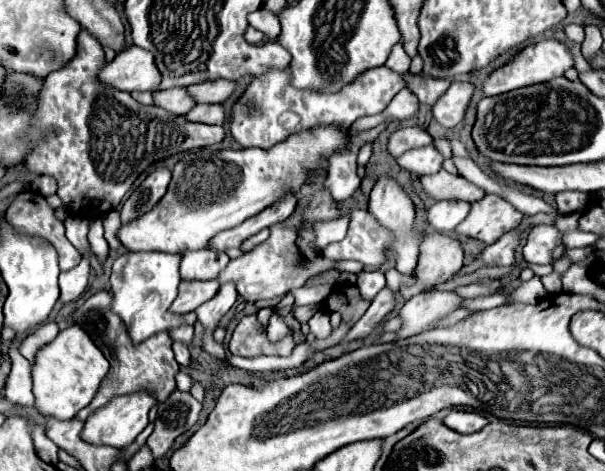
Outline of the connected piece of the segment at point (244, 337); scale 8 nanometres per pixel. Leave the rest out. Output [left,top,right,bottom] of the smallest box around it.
[227,316,295,356]

